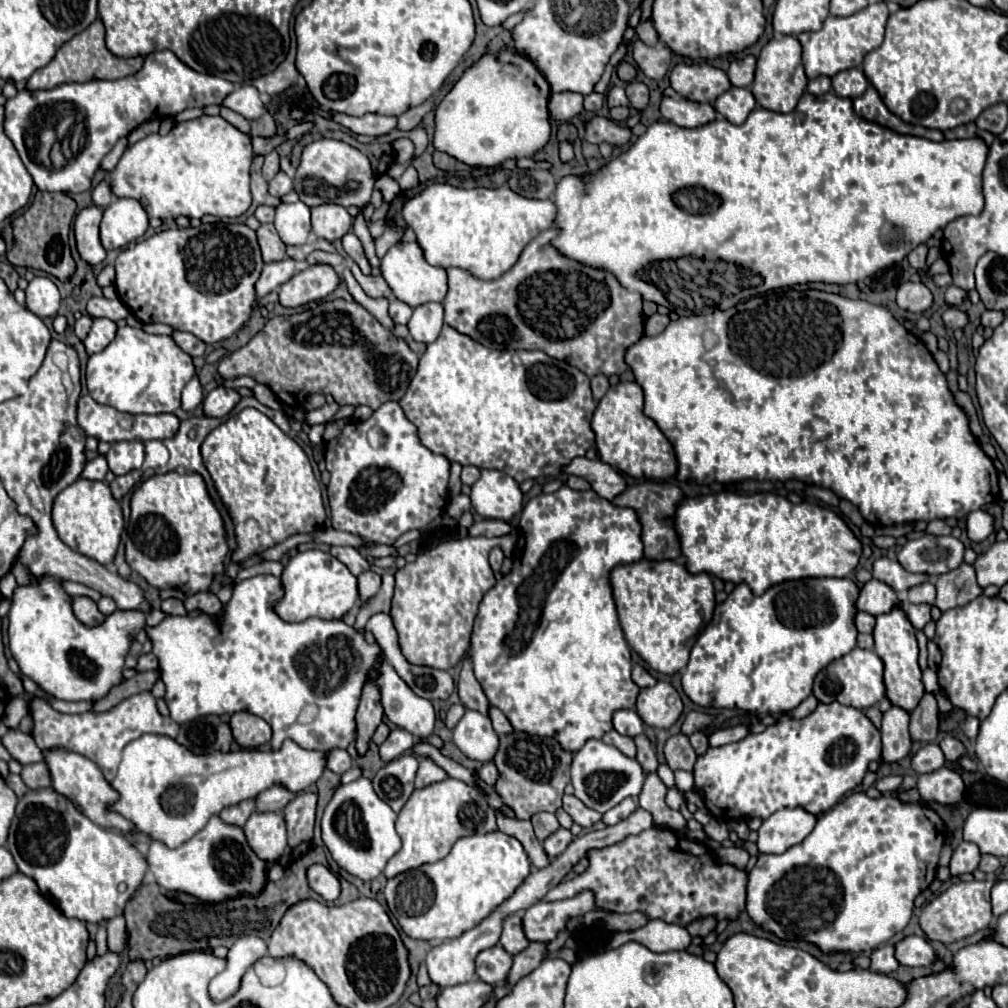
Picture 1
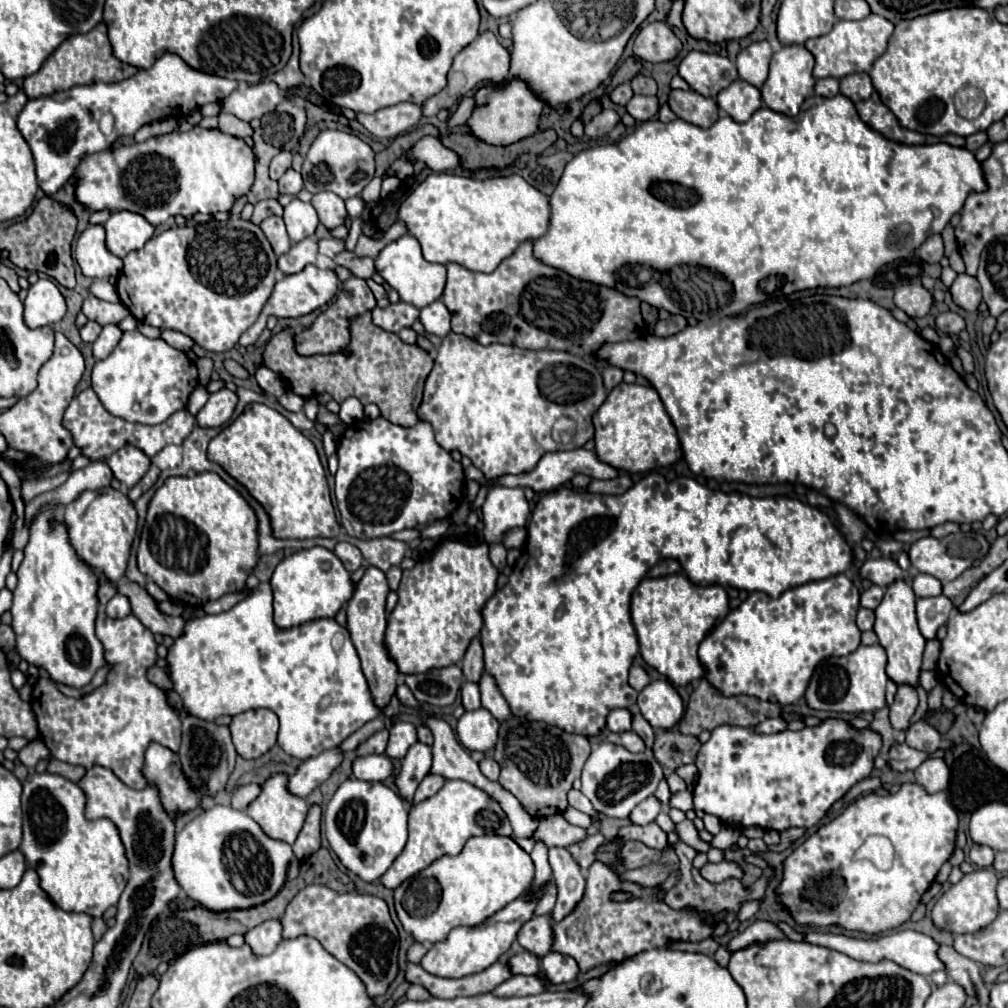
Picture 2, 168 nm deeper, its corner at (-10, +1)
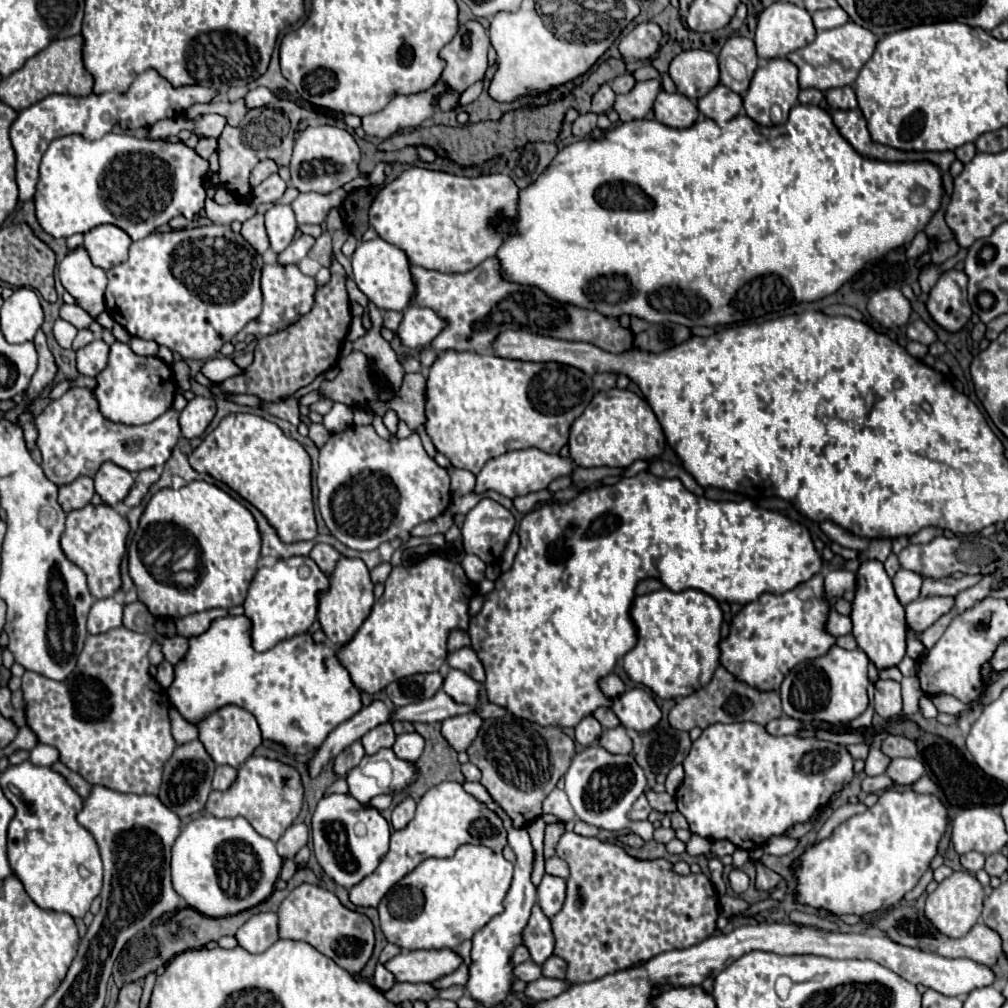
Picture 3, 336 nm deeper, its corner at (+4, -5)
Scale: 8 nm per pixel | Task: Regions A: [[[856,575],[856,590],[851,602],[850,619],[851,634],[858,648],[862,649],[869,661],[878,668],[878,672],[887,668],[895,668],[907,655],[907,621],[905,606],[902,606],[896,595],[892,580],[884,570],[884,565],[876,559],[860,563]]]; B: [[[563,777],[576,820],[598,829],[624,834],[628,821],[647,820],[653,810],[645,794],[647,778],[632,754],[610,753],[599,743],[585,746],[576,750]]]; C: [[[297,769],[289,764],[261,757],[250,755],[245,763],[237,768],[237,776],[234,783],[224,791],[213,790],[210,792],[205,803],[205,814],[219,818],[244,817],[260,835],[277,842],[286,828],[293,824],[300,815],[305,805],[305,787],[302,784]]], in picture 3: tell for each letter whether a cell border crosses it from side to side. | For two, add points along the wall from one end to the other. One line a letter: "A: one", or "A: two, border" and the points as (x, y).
A: one
B: two, border (644, 794), (630, 808), (628, 815), (633, 820)
C: one

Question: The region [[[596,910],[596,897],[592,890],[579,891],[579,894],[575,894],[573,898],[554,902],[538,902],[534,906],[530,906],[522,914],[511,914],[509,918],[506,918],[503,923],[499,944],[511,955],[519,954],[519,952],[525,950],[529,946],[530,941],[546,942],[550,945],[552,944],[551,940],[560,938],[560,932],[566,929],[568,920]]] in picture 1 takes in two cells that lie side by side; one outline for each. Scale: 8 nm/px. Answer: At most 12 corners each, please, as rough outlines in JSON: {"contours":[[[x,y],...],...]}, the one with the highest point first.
{"contours":[[[594,891],[538,902],[523,915],[528,941],[560,938],[568,920],[597,910]],[[511,914],[503,923],[499,944],[511,955],[530,944],[523,915]]]}

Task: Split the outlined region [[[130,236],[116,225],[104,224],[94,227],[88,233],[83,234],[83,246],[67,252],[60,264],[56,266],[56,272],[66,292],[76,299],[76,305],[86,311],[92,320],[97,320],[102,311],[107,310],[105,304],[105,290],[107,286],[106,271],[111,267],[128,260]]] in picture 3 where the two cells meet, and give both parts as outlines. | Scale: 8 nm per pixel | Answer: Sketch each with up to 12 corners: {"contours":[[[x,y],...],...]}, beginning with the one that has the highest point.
{"contours":[[[104,224],[83,234],[83,247],[104,272],[128,260],[130,236]],[[83,246],[56,272],[92,320],[107,310],[106,272]]]}

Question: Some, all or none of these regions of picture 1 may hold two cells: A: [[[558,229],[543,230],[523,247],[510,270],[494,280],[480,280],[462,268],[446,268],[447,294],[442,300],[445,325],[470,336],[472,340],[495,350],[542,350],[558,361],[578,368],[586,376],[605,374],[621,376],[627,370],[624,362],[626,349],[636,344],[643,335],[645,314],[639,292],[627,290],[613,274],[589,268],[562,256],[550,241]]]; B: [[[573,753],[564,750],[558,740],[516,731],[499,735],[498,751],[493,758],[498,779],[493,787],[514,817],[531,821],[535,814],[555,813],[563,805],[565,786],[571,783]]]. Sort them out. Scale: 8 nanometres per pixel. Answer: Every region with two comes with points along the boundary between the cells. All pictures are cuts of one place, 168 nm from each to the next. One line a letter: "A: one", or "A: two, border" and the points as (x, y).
A: one
B: one

